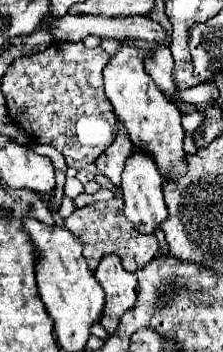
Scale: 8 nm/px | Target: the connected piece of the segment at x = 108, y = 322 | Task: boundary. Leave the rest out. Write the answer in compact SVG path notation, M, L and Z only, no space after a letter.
M106 254L94 272L96 280L104 288L106 304L100 318L100 326L106 332L114 332L120 316L134 304L138 294L138 282L134 274L126 272L114 254Z

